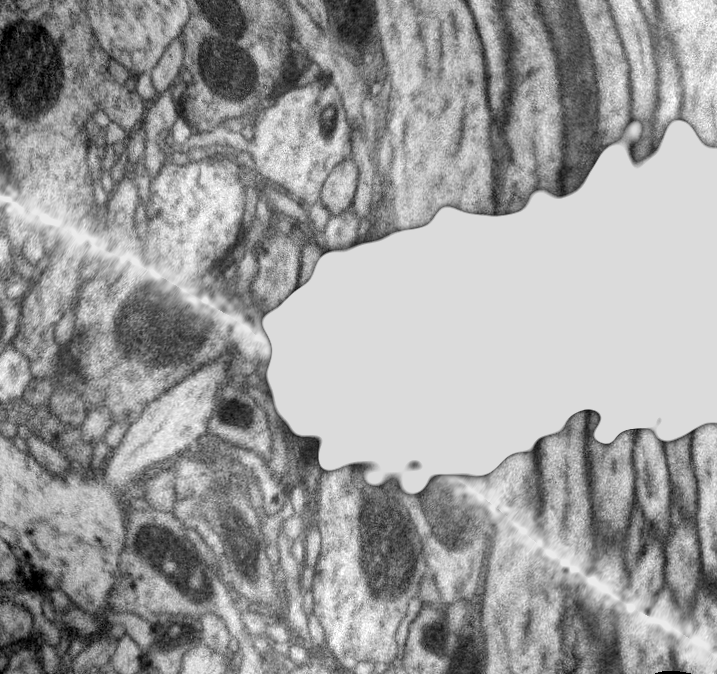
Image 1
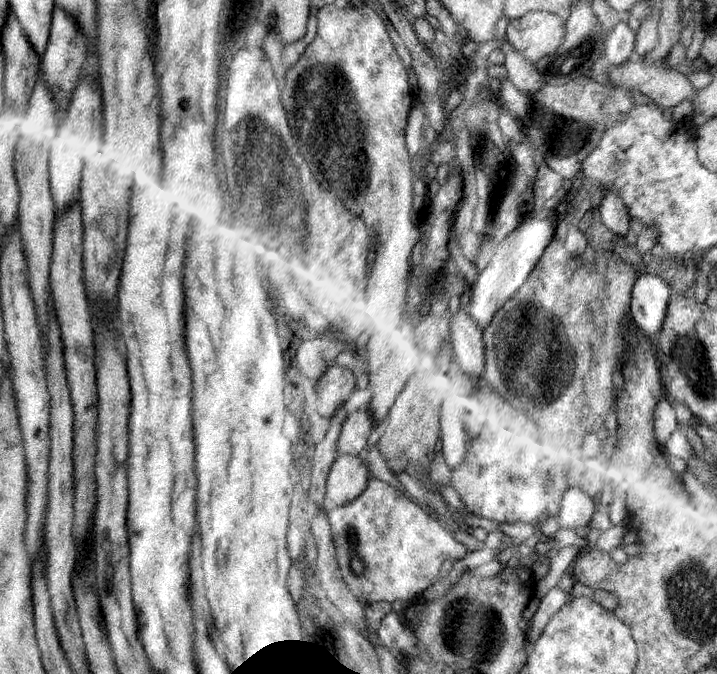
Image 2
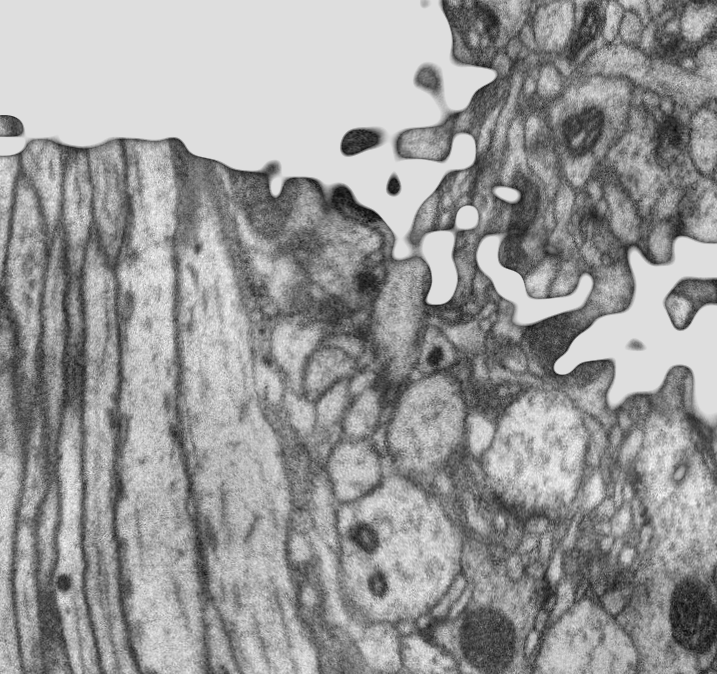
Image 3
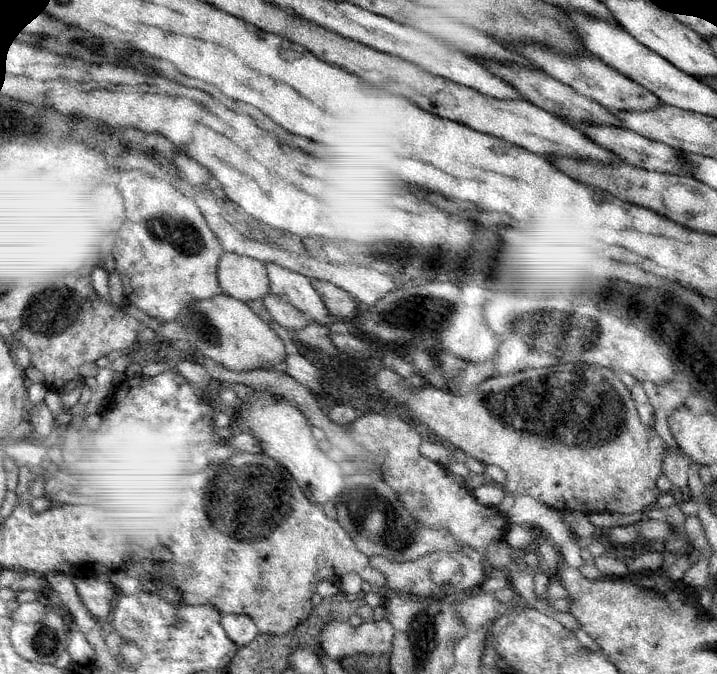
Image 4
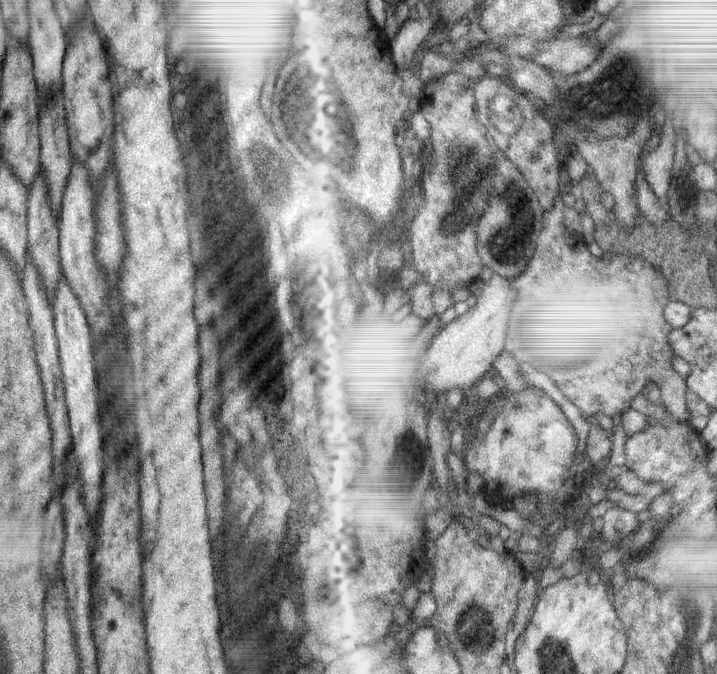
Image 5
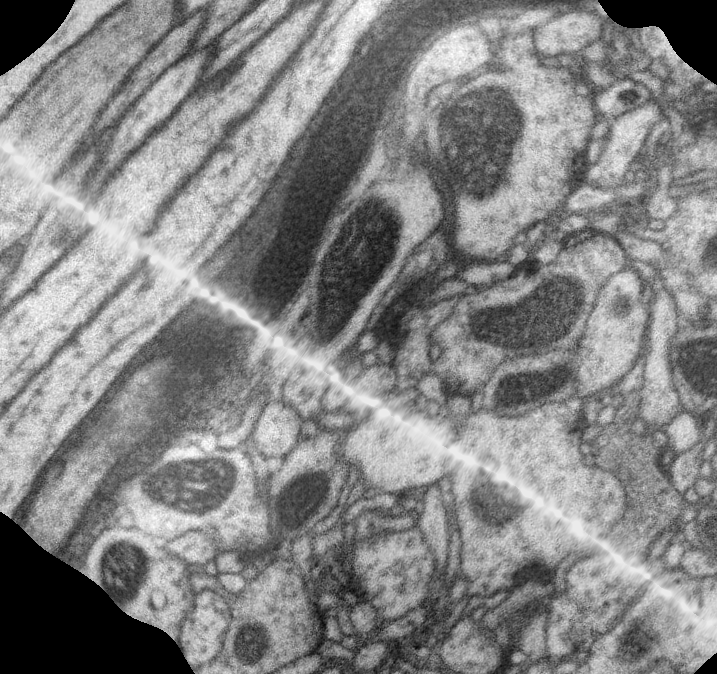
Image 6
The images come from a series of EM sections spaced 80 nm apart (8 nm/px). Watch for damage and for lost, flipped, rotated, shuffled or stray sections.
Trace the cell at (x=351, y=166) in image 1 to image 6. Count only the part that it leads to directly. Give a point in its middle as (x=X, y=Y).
(x=277, y=430)

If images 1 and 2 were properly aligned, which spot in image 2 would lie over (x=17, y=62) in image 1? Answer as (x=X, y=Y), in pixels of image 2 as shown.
(x=706, y=599)

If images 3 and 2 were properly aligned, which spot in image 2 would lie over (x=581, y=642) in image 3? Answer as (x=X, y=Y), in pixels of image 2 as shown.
(x=577, y=634)

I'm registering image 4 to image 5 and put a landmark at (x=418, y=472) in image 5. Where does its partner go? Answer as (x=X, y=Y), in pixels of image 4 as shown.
(x=186, y=335)

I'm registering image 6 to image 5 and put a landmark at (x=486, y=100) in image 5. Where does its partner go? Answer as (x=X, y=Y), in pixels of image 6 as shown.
(x=616, y=286)

